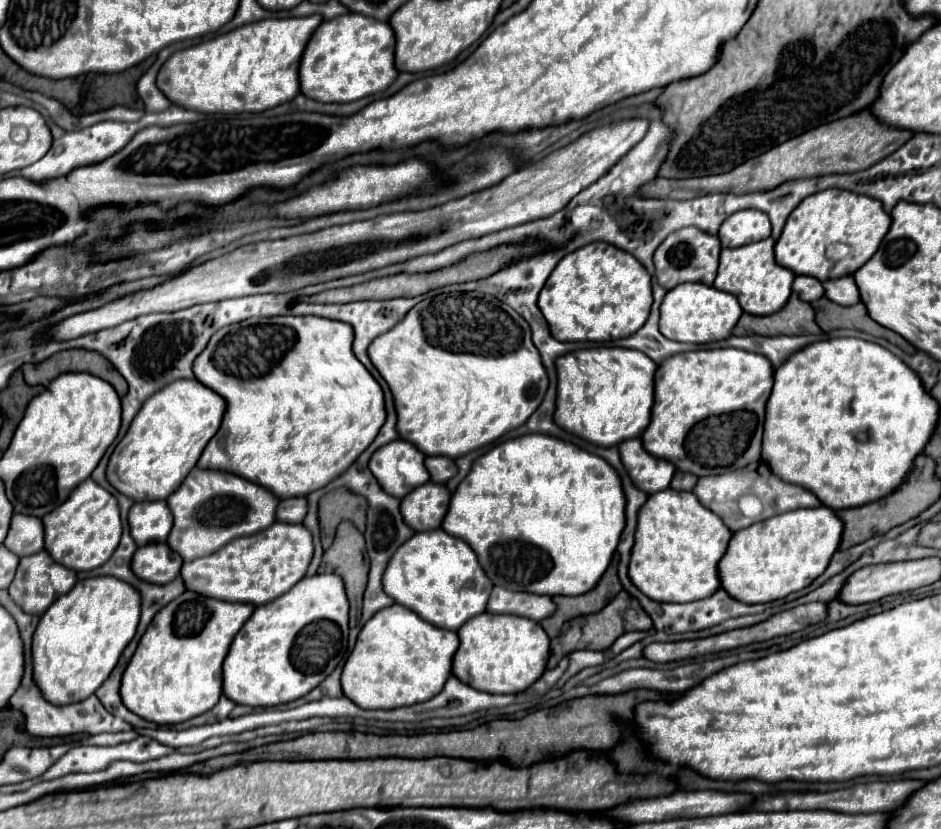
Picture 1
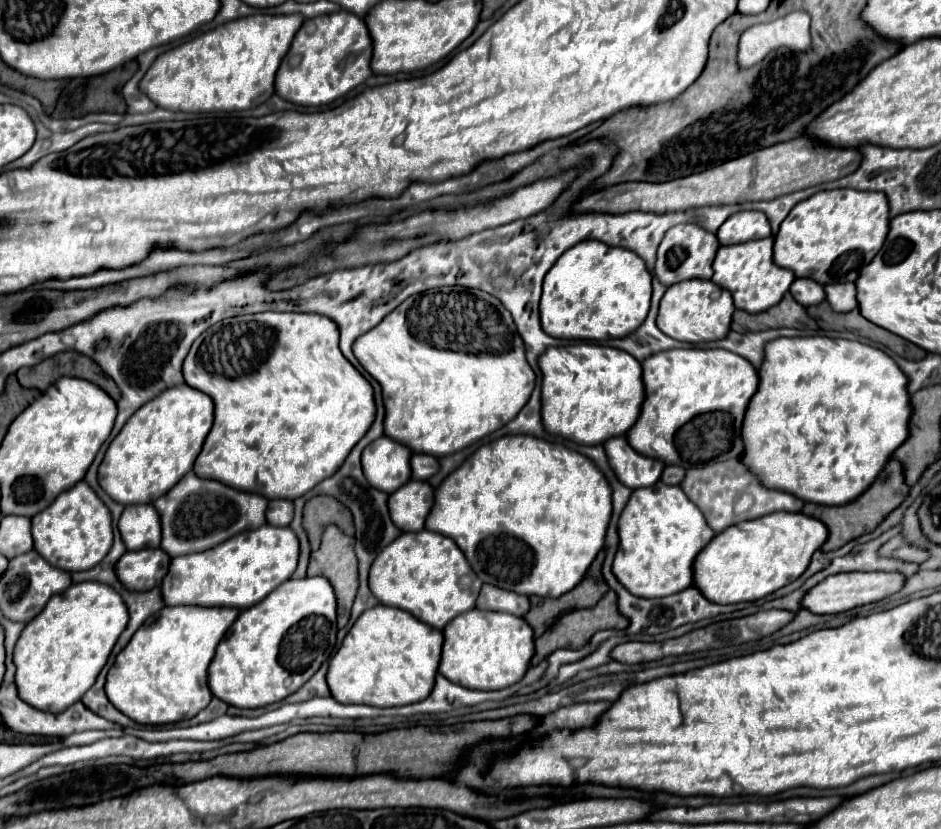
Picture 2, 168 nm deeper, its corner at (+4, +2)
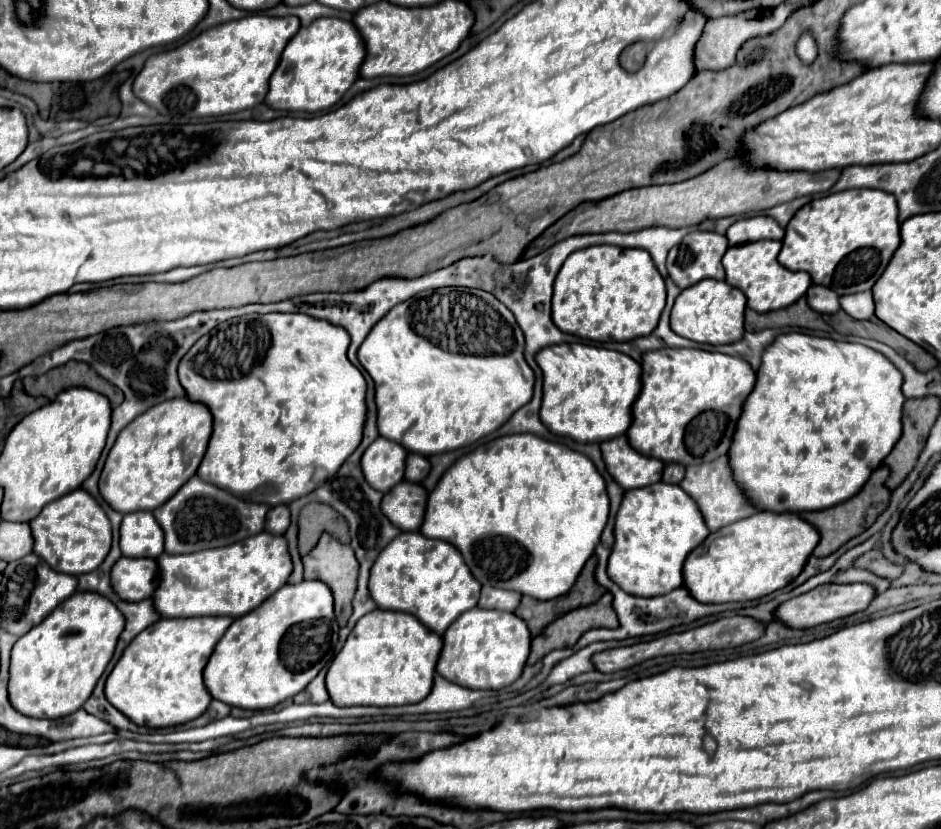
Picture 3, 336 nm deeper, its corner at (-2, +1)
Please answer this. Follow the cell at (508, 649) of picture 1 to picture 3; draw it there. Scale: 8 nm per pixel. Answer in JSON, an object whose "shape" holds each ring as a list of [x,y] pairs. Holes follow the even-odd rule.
{"shape":[[[474,607],[468,613],[462,613],[442,635],[442,651],[436,663],[436,671],[456,685],[468,689],[502,689],[514,683],[528,659],[530,653],[530,631],[514,613],[508,611],[490,611]]]}

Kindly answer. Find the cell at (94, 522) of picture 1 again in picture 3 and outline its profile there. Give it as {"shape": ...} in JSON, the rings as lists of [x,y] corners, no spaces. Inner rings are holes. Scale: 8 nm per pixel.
{"shape":[[[76,489],[60,497],[60,501],[52,501],[52,505],[40,511],[40,517],[34,517],[30,529],[34,539],[32,551],[58,573],[82,575],[98,569],[112,543],[112,531],[106,513],[84,489]]]}

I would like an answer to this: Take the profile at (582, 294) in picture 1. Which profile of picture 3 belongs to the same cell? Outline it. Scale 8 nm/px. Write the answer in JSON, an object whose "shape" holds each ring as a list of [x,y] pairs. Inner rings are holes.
{"shape":[[[596,245],[572,253],[554,281],[552,319],[564,333],[608,343],[650,335],[666,305],[666,285],[644,249]]]}

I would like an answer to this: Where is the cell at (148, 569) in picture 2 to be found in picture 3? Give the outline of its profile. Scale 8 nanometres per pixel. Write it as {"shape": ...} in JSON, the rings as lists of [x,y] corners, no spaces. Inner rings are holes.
{"shape":[[[120,557],[112,567],[110,583],[124,601],[142,601],[152,597],[158,579],[158,565],[154,559]]]}

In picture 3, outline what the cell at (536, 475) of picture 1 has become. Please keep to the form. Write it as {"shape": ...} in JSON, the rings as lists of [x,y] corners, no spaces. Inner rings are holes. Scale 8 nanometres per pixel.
{"shape":[[[522,433],[522,435],[504,435],[498,439],[492,439],[488,443],[478,445],[474,451],[462,455],[454,465],[450,465],[446,469],[446,473],[440,477],[434,493],[428,495],[428,509],[424,515],[424,525],[420,527],[420,533],[424,533],[426,537],[432,539],[442,539],[448,541],[450,545],[454,545],[456,549],[460,549],[466,565],[470,567],[472,575],[482,583],[482,585],[492,585],[492,587],[500,587],[500,589],[510,589],[510,591],[518,591],[522,595],[530,595],[534,599],[554,599],[560,597],[564,593],[570,591],[570,587],[574,585],[576,577],[580,575],[586,559],[592,555],[596,543],[600,541],[600,533],[604,529],[608,521],[608,495],[606,495],[606,485],[602,475],[596,471],[594,463],[578,453],[572,451],[566,445],[554,443],[554,441],[546,441],[538,435],[532,433]]]}

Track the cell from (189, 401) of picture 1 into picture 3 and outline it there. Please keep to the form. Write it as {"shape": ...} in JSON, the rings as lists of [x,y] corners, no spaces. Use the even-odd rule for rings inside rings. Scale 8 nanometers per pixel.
{"shape":[[[184,397],[184,399],[172,399],[160,405],[154,405],[152,409],[148,409],[148,413],[142,413],[140,417],[136,417],[136,421],[128,425],[128,429],[120,431],[120,437],[110,449],[106,465],[100,475],[100,483],[98,483],[100,495],[114,511],[122,515],[134,513],[134,511],[154,511],[164,501],[168,501],[196,473],[206,453],[210,433],[212,433],[212,417],[208,407],[204,407],[202,403],[192,403]]]}

